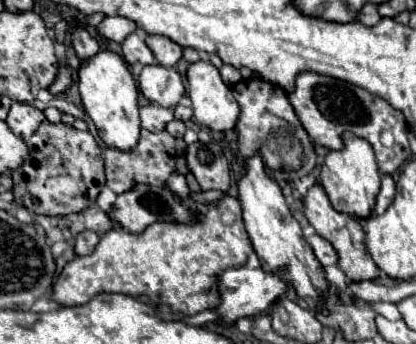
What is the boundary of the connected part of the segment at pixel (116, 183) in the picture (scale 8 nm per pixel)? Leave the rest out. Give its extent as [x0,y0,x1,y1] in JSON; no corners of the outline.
[105,129,175,193]

